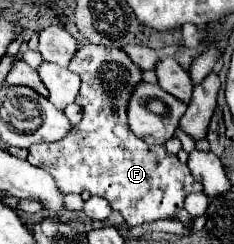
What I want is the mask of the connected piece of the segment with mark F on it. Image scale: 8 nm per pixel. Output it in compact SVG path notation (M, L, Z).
M84 45L78 49L78 55L72 59L70 67L72 73L78 73L82 79L80 93L76 97L76 103L82 107L82 121L70 129L70 133L56 141L56 143L34 143L28 151L28 163L34 167L40 167L48 171L56 185L58 191L62 193L82 193L88 191L90 195L104 197L114 211L118 211L124 221L134 227L142 223L152 223L158 219L174 219L174 213L184 207L184 199L190 193L202 191L202 185L192 177L188 165L180 163L176 155L166 153L162 145L148 145L146 141L138 139L128 123L126 123L126 103L130 99L130 91L134 85L142 81L142 73L130 57L116 47L106 47L106 45Z

